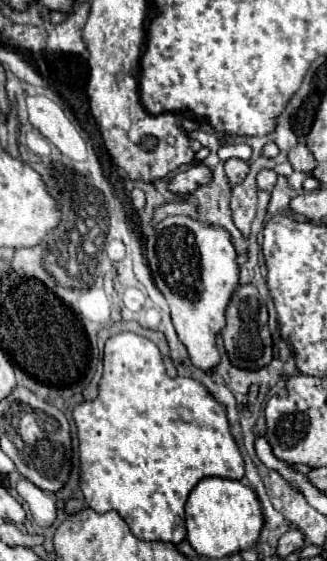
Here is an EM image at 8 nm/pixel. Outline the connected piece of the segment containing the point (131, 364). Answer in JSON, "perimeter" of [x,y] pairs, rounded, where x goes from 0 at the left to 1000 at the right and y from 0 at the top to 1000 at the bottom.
{"perimeter":[[[364,594],[327,604],[321,611],[321,636],[315,636],[315,676],[303,686],[303,704],[291,715],[260,715],[248,722],[229,725],[223,733],[223,747],[235,754],[235,768],[242,768],[242,811],[248,811],[248,872],[260,882],[260,893],[278,907],[291,907],[297,914],[327,914],[327,911],[358,911],[376,929],[394,936],[401,950],[419,961],[443,961],[443,964],[505,964],[505,968],[529,968],[547,971],[566,954],[566,893],[584,879],[584,872],[621,854],[621,850],[688,850],[688,854],[743,854],[749,847],[749,829],[743,829],[743,815],[719,793],[719,783],[706,779],[700,768],[700,750],[694,750],[694,736],[688,725],[596,676],[584,672],[535,672],[523,676],[505,665],[505,651],[492,643],[492,629],[480,622],[480,615],[462,604],[443,604],[431,597],[413,594]]]}

